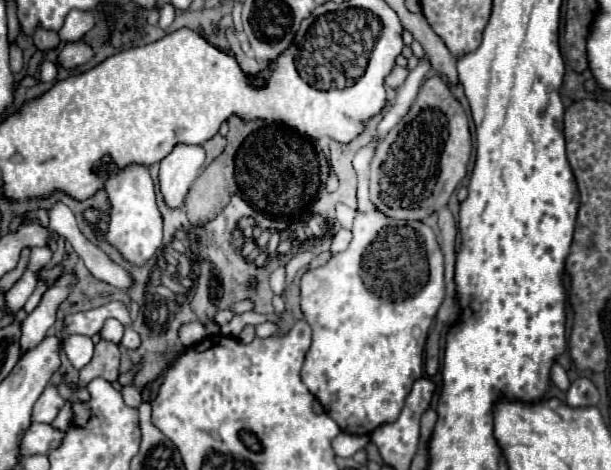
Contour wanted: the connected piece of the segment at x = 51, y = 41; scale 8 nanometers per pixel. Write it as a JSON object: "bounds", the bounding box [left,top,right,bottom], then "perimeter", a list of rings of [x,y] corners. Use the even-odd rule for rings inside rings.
{"bounds":[32,29,60,51],"perimeter":[[[36,29],[36,33],[32,35],[32,41],[34,45],[40,49],[40,51],[52,51],[52,49],[58,49],[60,45],[60,37],[58,33],[54,31],[46,31],[46,29]]]}

